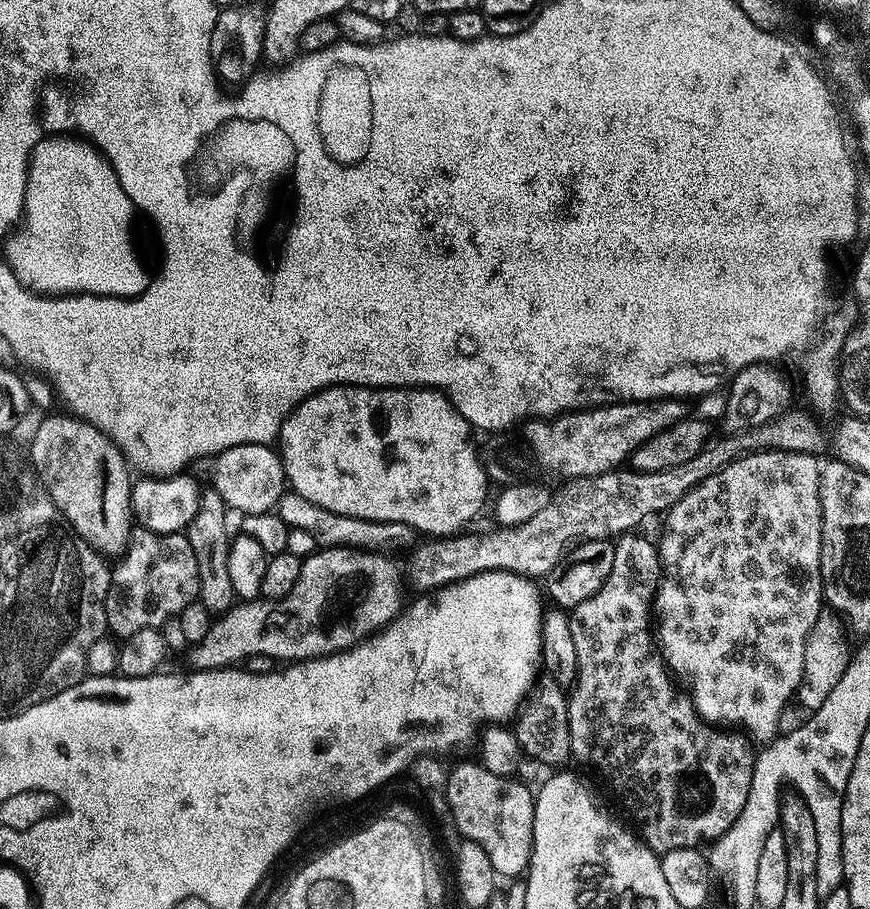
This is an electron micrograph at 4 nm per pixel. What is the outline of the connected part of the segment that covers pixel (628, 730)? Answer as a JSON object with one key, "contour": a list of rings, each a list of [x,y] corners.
{"contour":[[[635,531],[626,532],[614,543],[614,570],[610,570],[610,578],[602,584],[602,590],[578,607],[567,613],[570,624],[571,637],[574,638],[574,647],[577,650],[577,672],[574,683],[570,688],[570,699],[568,701],[568,721],[570,722],[570,746],[572,756],[580,759],[584,764],[593,764],[601,768],[606,775],[612,779],[612,784],[620,792],[625,792],[628,797],[624,804],[628,812],[640,823],[639,835],[645,844],[657,854],[663,854],[670,850],[682,850],[683,848],[700,848],[703,840],[714,842],[742,814],[742,806],[746,806],[746,794],[750,794],[750,778],[752,777],[752,766],[754,763],[754,748],[743,735],[721,730],[719,727],[707,724],[696,714],[696,707],[687,698],[676,700],[676,688],[673,677],[664,666],[664,659],[660,657],[656,647],[653,629],[650,627],[650,605],[656,596],[656,588],[660,584],[660,553],[657,545],[652,544],[644,536],[636,536]]]}

